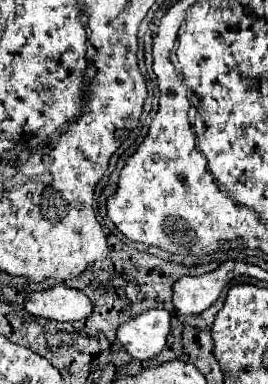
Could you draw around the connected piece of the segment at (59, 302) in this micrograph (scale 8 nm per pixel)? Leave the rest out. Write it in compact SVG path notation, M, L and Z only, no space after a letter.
M54 286L50 290L30 294L26 298L26 310L32 316L42 316L56 322L76 322L92 314L92 302L80 290Z

